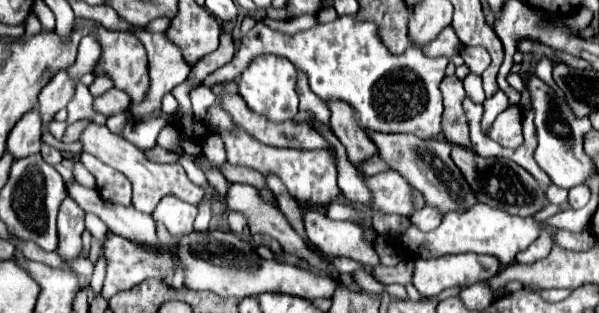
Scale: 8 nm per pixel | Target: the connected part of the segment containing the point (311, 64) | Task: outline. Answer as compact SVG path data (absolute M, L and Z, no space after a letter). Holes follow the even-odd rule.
M340 16L330 24L320 24L296 34L282 34L258 20L256 26L242 38L242 44L234 58L226 66L208 74L202 84L216 86L236 80L260 54L286 56L298 72L304 72L308 76L308 84L316 96L320 96L322 100L338 98L348 102L358 112L360 126L368 132L410 132L424 140L440 138L442 134L442 94L438 84L444 78L448 60L428 58L420 48L414 46L410 46L400 56L390 54L388 48L380 42L374 22L356 22L354 16ZM392 86L400 86L400 92L408 94L412 94L414 86L418 86L416 104L408 104L404 100L390 102L386 98L386 90L392 90Z

